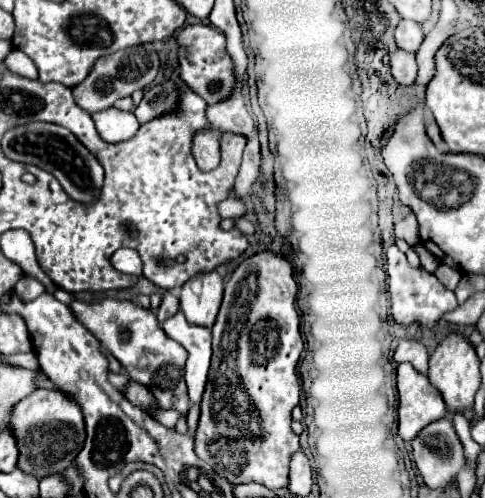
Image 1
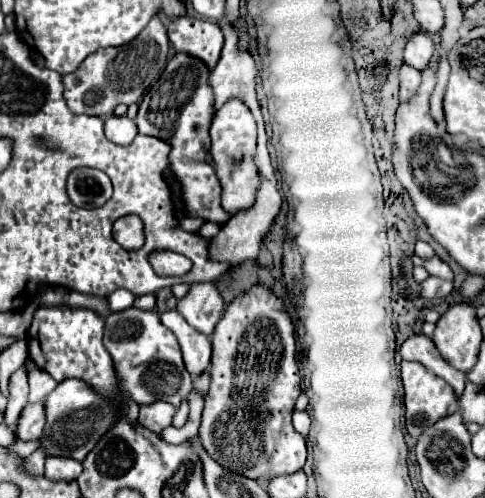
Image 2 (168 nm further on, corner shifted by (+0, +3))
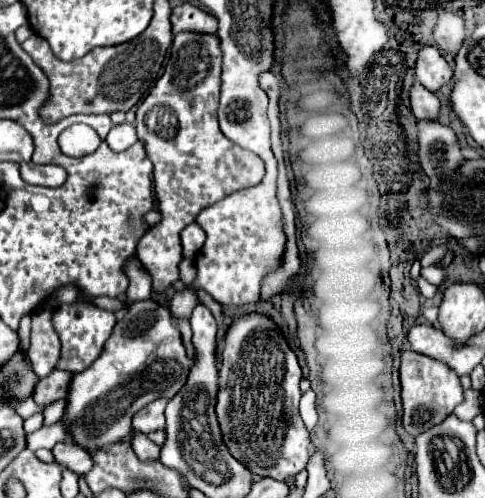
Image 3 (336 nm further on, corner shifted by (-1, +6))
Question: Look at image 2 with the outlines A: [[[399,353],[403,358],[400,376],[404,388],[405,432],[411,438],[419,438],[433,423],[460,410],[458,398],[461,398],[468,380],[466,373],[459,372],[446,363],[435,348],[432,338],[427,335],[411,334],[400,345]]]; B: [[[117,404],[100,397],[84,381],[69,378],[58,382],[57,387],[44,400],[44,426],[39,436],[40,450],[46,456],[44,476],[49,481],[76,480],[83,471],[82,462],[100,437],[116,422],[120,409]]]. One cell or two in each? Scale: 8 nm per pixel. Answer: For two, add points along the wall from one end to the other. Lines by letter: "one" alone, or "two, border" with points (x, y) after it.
A: two, border (403, 360), (414, 360), (437, 376), (440, 376), (450, 386), (457, 398)
B: two, border (46, 457), (63, 456), (81, 462)

